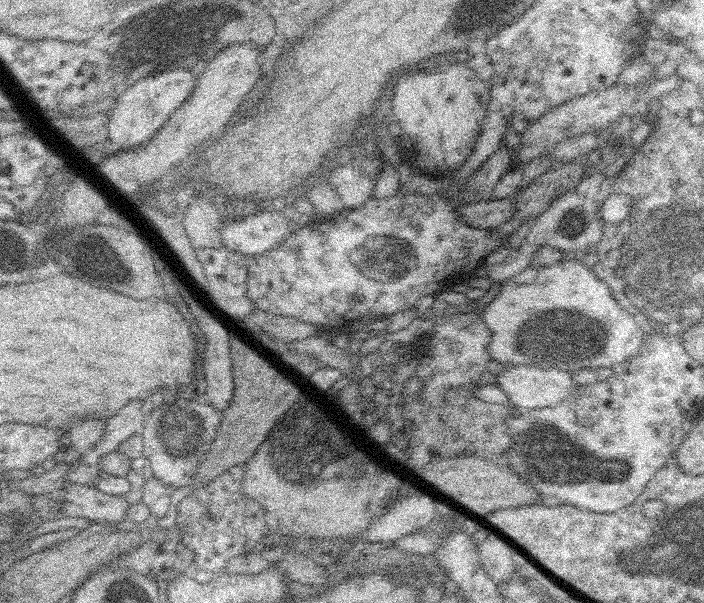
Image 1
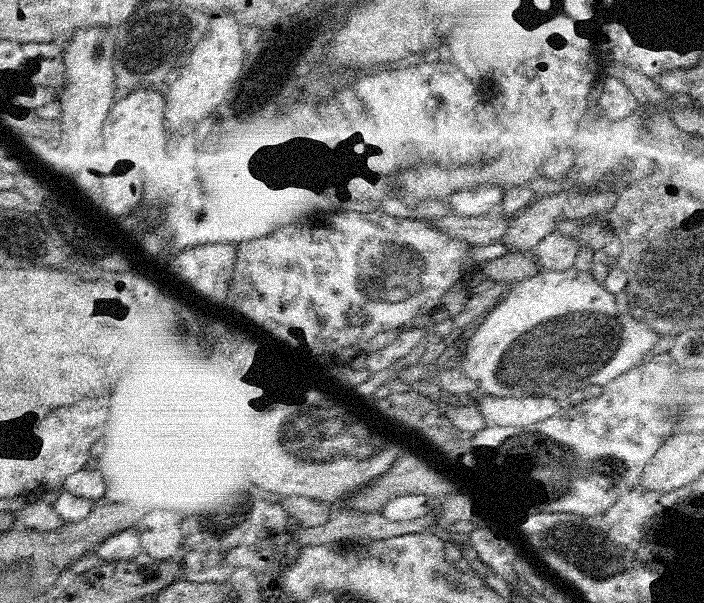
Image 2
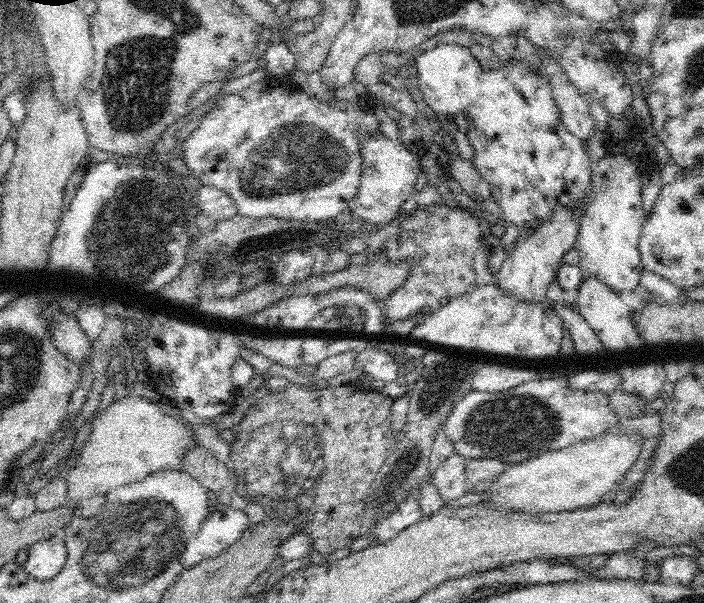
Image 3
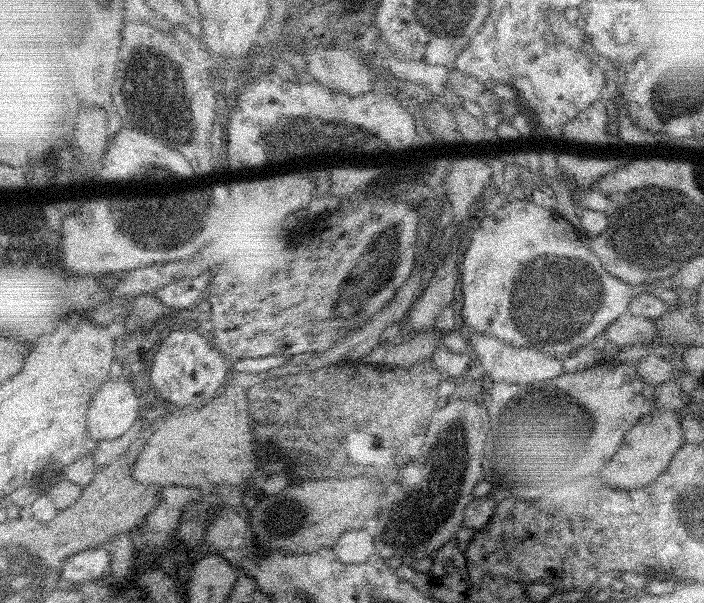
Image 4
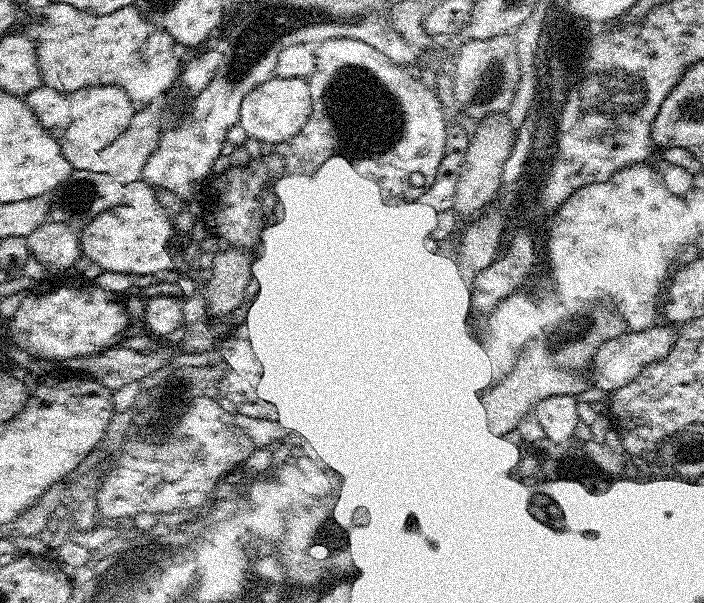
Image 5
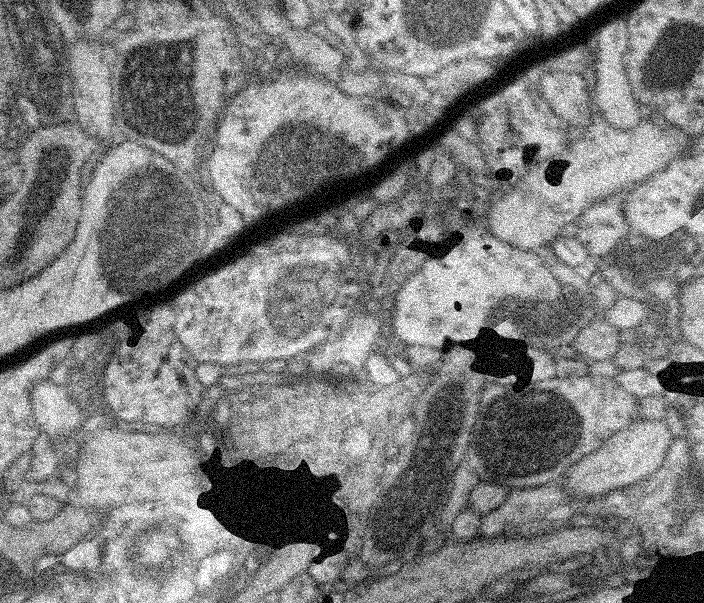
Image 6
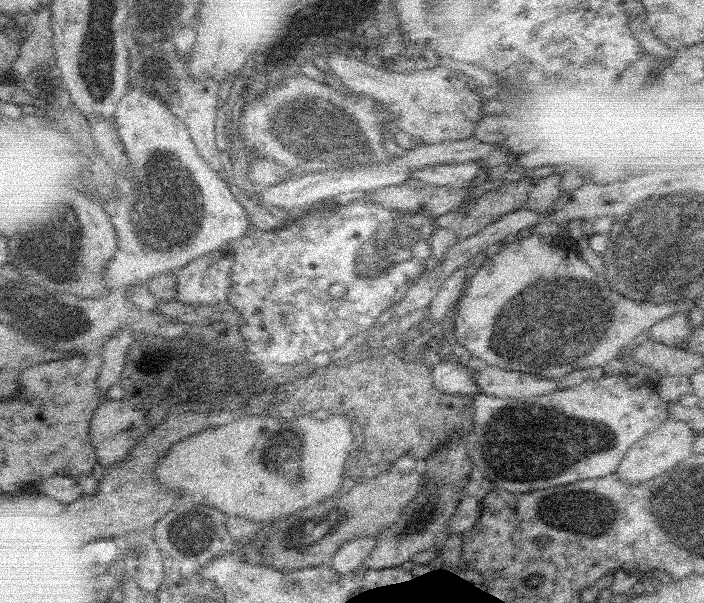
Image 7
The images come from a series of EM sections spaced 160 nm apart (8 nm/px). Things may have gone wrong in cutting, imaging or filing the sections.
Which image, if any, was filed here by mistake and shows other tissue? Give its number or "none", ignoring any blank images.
5

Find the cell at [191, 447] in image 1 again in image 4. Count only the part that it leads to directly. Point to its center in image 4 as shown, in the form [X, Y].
[116, 409]

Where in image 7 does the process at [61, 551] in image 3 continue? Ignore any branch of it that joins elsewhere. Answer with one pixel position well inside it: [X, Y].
[99, 553]

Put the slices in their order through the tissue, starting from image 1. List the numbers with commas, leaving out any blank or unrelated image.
1, 2, 7, 4, 6, 3

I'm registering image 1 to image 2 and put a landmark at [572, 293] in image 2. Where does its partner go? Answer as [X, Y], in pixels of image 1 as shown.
[552, 282]

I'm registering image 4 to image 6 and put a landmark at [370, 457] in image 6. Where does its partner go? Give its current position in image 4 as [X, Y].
[375, 460]

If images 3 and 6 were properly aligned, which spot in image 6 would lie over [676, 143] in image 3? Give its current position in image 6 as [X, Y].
[665, 119]

